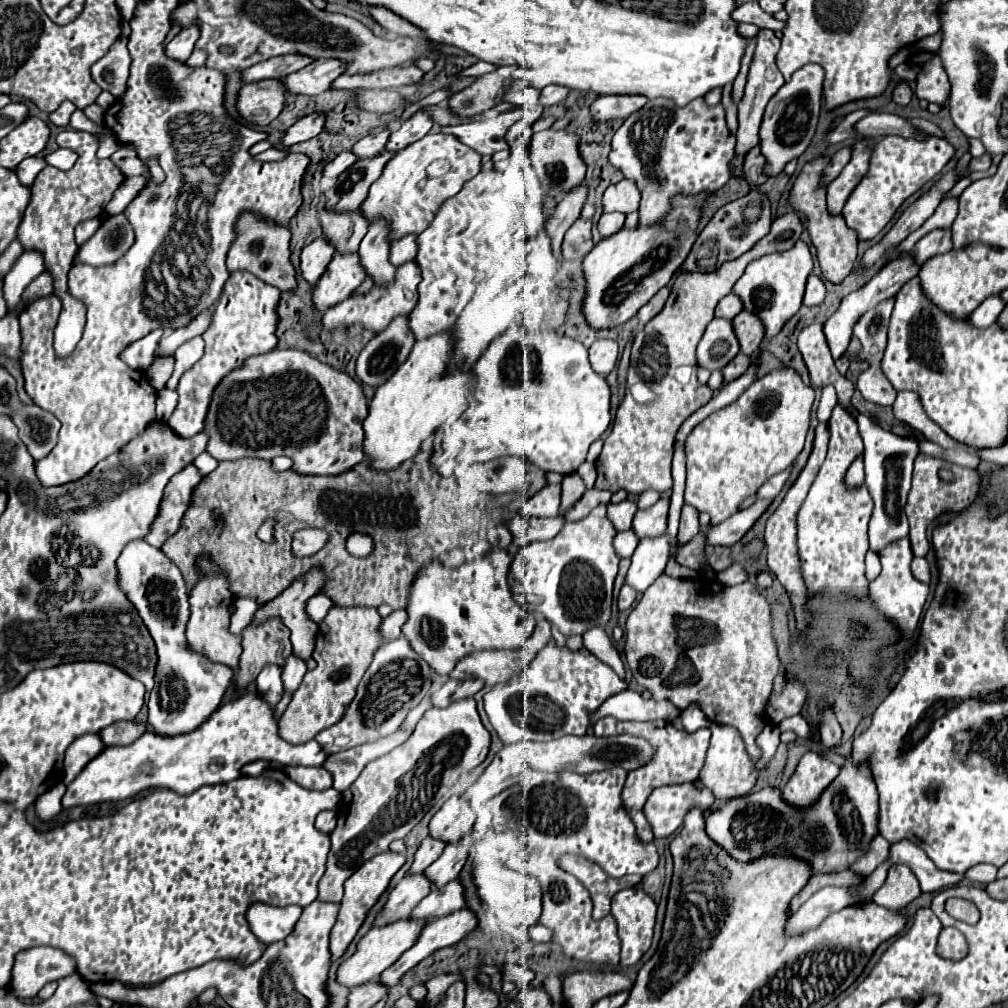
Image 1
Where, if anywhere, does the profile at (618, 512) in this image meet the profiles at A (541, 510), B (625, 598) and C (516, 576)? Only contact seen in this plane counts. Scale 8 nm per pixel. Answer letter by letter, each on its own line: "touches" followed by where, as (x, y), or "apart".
A: apart
B: apart
C: touches (609, 519)

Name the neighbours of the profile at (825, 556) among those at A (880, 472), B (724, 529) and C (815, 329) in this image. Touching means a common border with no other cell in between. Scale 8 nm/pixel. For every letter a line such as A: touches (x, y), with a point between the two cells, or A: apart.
A: touches (870, 514)
B: apart
C: touches (843, 406)

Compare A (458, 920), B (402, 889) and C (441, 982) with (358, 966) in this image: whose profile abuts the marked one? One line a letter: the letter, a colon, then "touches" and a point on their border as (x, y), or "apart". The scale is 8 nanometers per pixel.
A: touches (405, 951)
B: touches (391, 922)
C: apart

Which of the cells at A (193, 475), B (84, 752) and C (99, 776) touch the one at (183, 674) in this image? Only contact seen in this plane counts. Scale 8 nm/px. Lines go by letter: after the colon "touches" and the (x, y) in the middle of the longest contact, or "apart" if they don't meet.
A: touches (151, 544)
B: apart
C: touches (187, 731)

